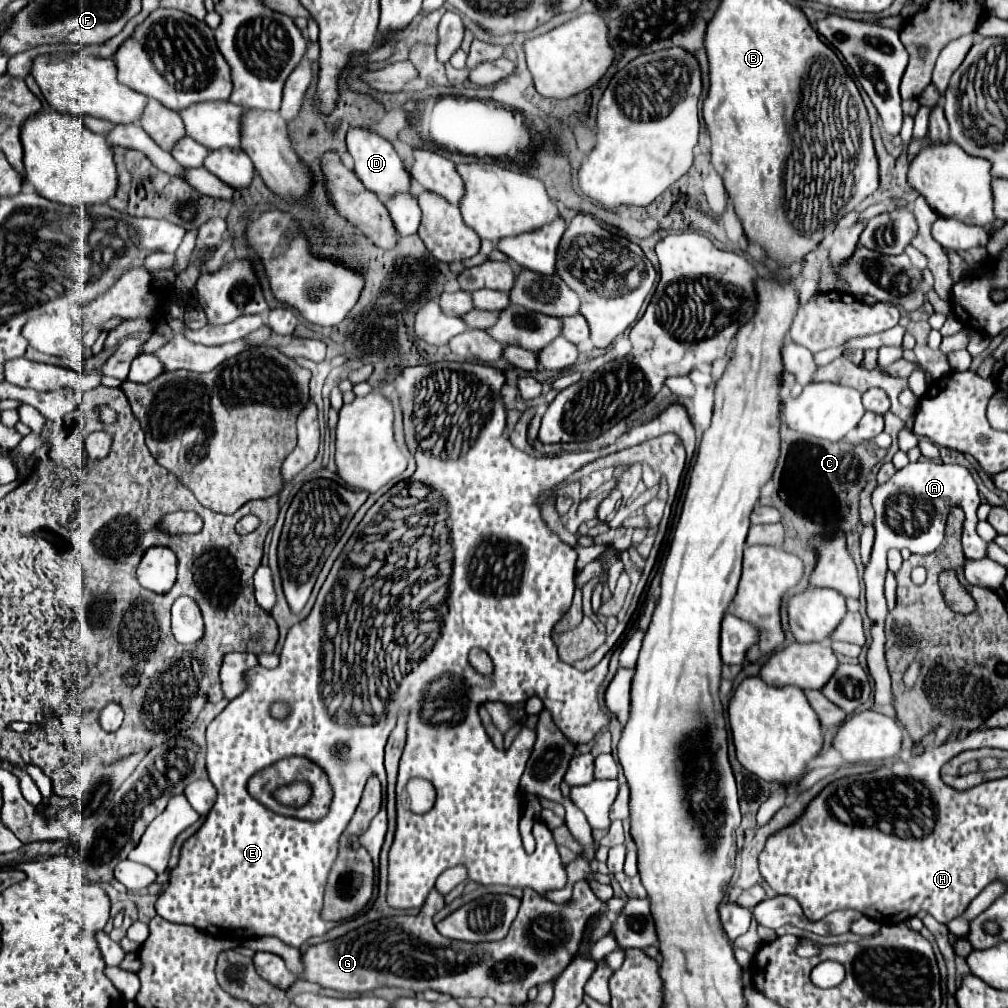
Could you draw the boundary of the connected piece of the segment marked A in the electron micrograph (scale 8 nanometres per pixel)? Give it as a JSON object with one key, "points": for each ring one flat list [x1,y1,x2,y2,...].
{"points":[[916,461,900,471,896,471,884,485,878,485,872,491,872,505,876,511,876,541,872,549,870,563,864,571,866,583,866,615,872,623,872,643,868,647,866,659,870,677,874,681,874,699,878,705,892,705,892,687,890,687,890,673,886,669,884,659,884,619,888,615,886,599,884,599,884,573,886,573,886,551,888,547,896,549,910,549,910,553,932,553,938,543,944,539,944,525,946,517,952,507,964,509,964,554,968,559,980,560,987,557,987,545,976,533,976,509,980,505,980,495,976,481,972,479,970,471,962,465,946,465,934,461]]}

